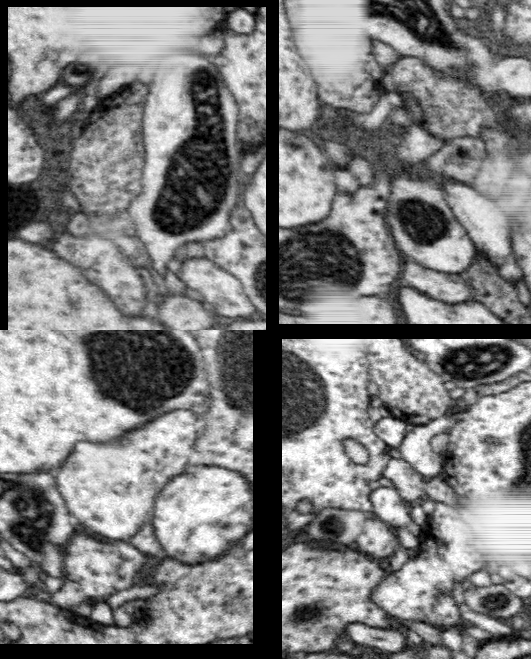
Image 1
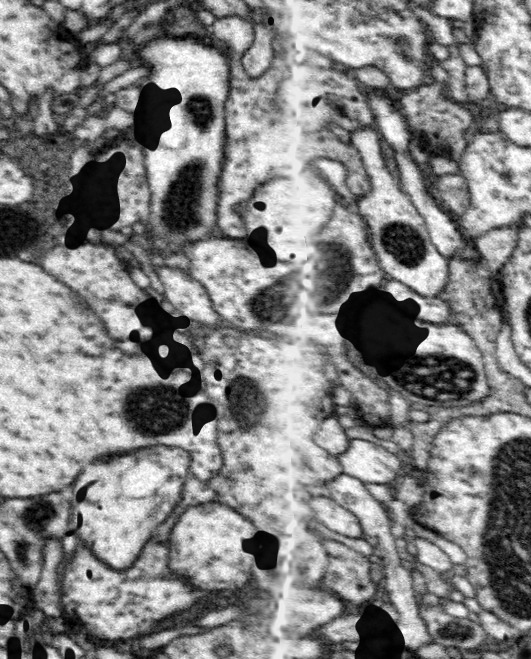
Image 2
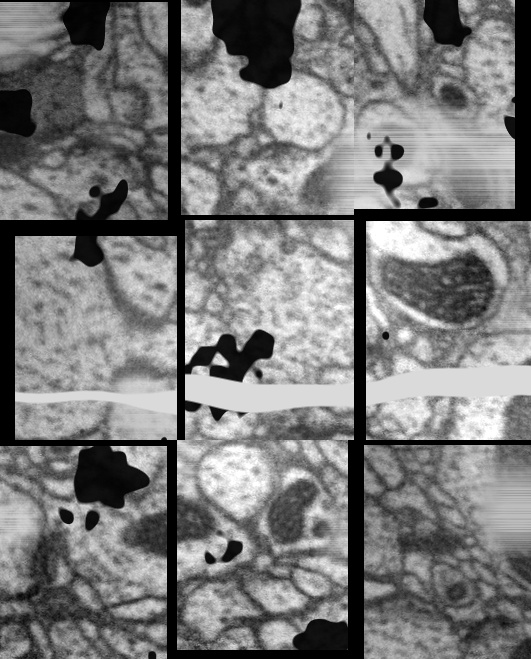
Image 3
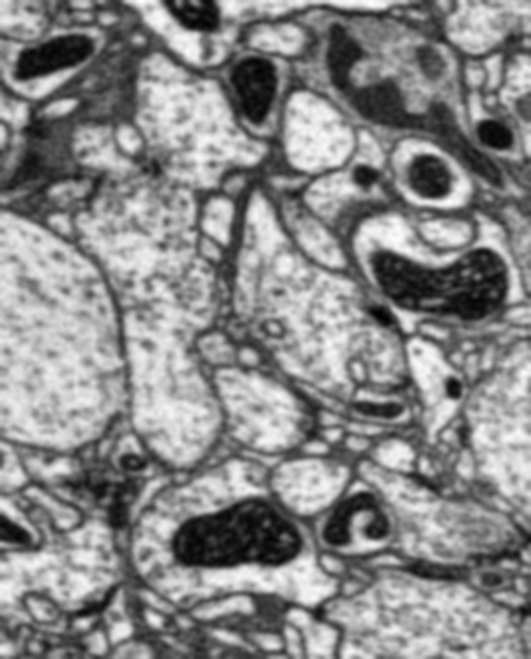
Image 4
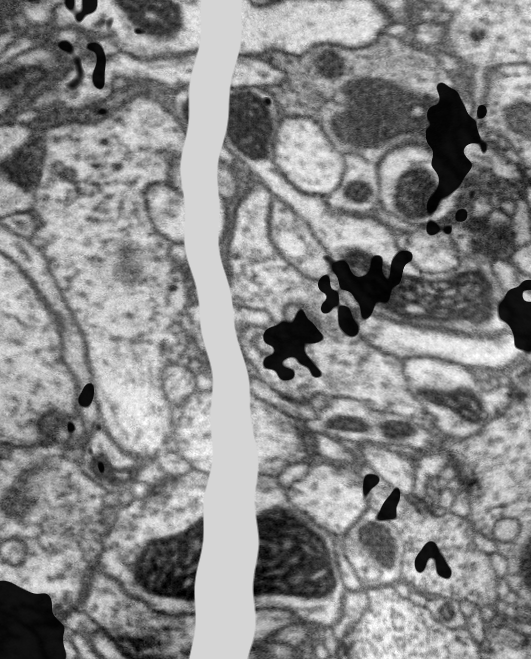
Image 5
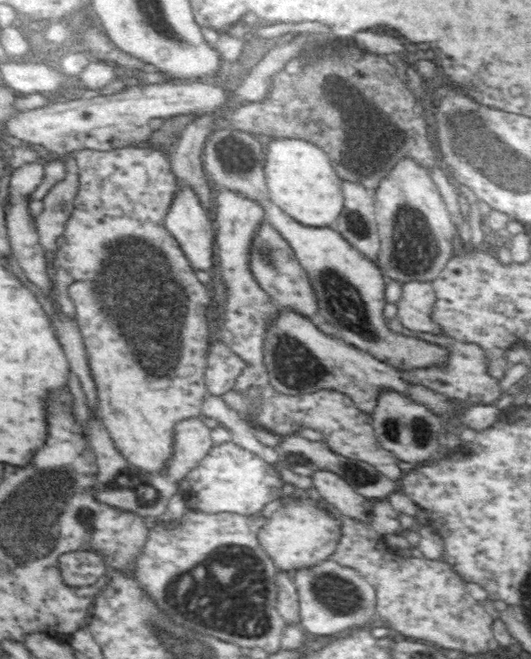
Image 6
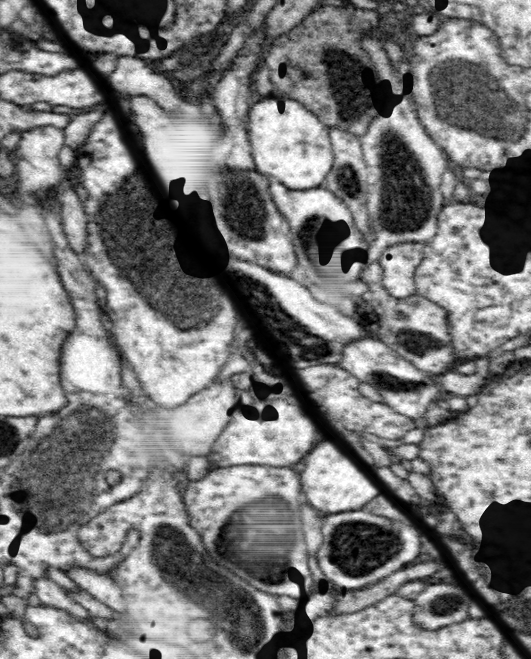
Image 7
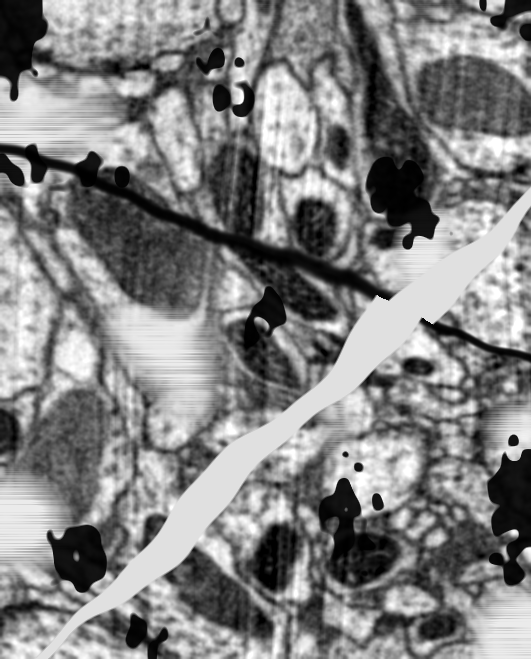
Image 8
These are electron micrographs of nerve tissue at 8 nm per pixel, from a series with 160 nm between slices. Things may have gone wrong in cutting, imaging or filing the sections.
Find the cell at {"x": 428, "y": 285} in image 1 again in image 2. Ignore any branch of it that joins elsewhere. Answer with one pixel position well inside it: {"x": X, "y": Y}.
{"x": 432, "y": 309}

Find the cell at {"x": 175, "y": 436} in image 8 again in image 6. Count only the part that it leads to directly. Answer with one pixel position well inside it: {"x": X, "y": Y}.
{"x": 193, "y": 440}

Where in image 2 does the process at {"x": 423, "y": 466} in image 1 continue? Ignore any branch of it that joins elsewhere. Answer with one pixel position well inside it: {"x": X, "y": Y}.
{"x": 367, "y": 462}

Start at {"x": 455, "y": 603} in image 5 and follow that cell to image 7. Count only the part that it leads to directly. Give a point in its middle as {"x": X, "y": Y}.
{"x": 438, "y": 607}

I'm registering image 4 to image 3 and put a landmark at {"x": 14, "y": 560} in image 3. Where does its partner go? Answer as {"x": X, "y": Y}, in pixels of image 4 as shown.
{"x": 73, "y": 573}

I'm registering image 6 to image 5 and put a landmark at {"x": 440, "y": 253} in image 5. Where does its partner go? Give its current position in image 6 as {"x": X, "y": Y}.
{"x": 429, "y": 312}

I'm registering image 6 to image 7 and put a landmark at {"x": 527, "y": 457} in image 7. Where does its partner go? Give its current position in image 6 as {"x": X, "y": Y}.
{"x": 530, "y": 500}

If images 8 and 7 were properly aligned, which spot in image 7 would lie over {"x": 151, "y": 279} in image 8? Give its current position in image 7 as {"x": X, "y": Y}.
{"x": 173, "y": 287}

